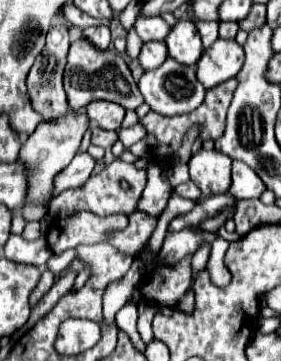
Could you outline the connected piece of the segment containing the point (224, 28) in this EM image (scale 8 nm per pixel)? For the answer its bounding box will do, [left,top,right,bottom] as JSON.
[219,22,239,40]

